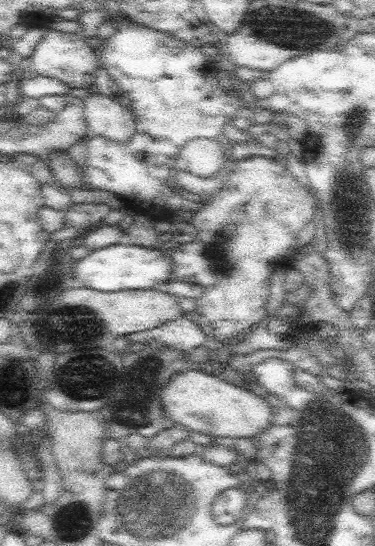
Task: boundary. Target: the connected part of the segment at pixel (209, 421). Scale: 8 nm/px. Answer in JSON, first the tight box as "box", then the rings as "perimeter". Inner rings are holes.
{"box":[160,370,272,440],"perimeter":[[[184,370],[175,374],[160,393],[162,412],[176,425],[205,436],[231,440],[265,433],[272,424],[271,406],[248,388],[230,384],[218,374]]]}

